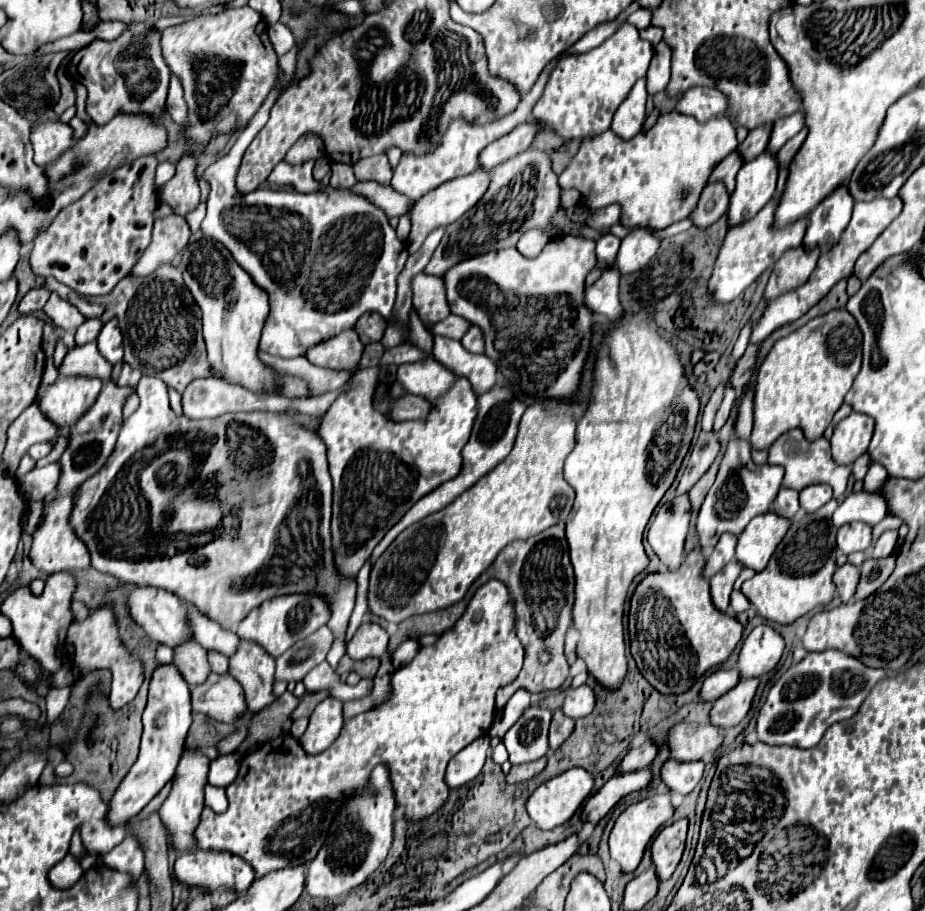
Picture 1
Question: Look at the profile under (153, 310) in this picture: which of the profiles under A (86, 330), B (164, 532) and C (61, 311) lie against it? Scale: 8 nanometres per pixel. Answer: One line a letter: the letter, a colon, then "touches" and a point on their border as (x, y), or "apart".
A: touches (97, 318)
B: touches (155, 377)
C: touches (71, 302)

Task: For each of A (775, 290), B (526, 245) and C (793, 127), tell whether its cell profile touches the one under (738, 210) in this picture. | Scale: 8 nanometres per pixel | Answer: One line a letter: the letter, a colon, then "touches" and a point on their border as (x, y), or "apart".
A: apart
B: apart
C: touches (770, 153)

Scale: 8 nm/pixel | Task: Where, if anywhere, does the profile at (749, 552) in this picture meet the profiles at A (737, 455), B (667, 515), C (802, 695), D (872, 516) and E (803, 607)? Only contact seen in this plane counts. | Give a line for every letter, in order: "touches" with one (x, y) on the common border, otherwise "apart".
A: touches (753, 518)
B: apart
C: apart
D: apart
E: touches (776, 548)

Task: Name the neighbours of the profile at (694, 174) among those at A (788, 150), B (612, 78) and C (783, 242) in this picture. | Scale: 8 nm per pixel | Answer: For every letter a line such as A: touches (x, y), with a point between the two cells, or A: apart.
A: apart
B: touches (596, 136)
C: apart

